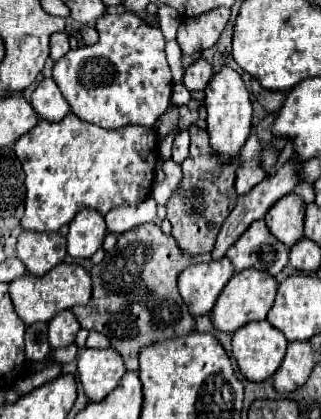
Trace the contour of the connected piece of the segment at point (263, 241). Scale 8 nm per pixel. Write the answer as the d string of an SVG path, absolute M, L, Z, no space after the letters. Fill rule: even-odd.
M255 220L243 232L243 236L227 250L227 258L233 262L235 272L255 268L277 276L289 262L289 248L269 232L265 220ZM265 248L275 248L273 260L267 260Z

